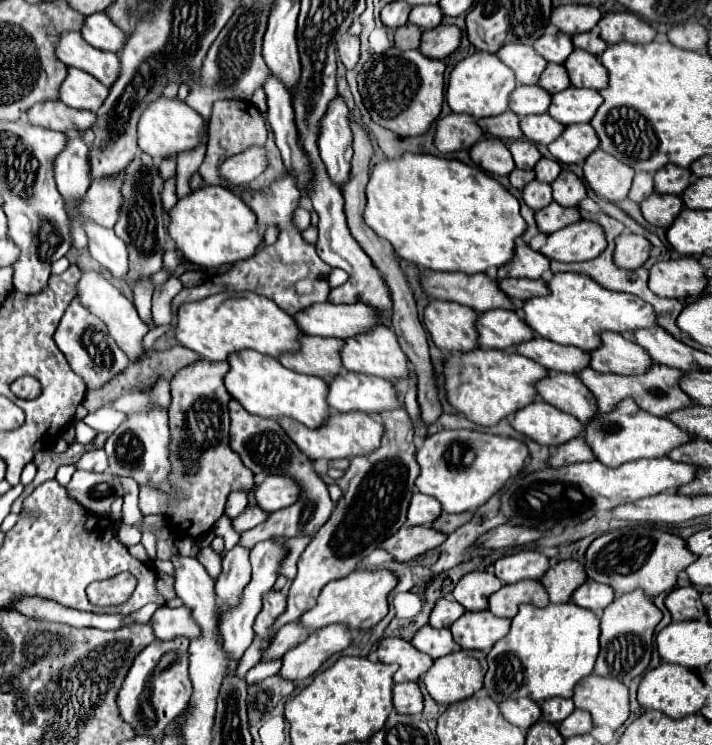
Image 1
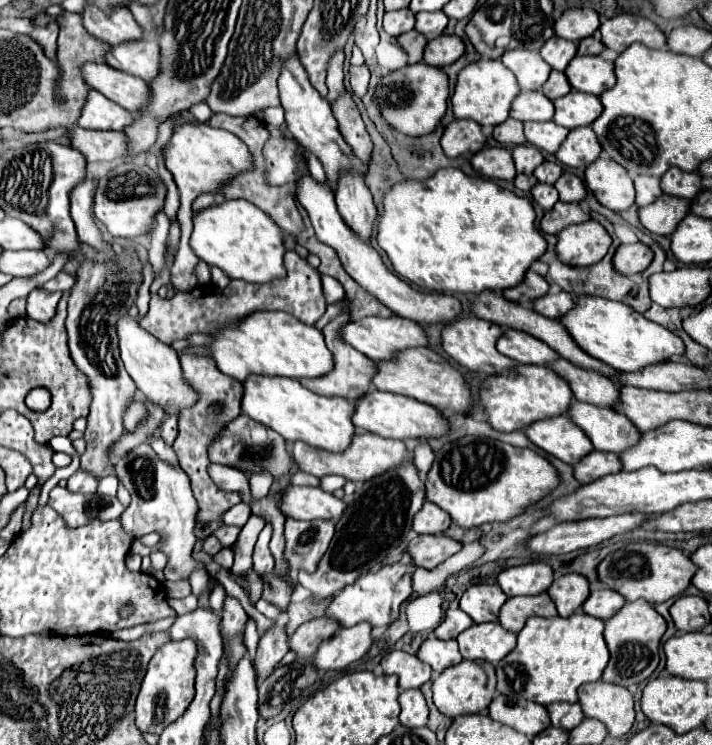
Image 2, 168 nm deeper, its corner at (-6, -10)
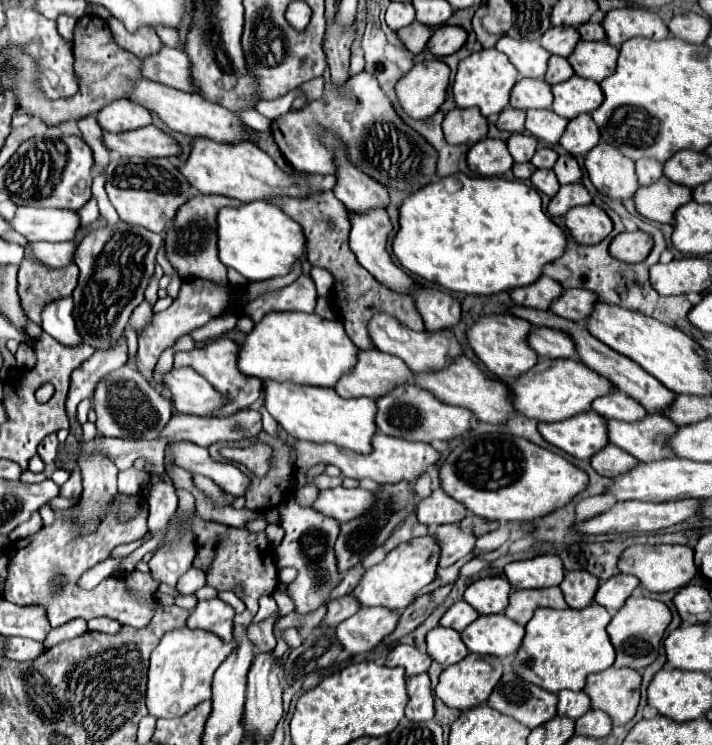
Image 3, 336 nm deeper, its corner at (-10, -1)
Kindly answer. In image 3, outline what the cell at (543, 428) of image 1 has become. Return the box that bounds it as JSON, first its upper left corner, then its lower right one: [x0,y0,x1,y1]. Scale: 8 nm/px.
[538,410,608,460]

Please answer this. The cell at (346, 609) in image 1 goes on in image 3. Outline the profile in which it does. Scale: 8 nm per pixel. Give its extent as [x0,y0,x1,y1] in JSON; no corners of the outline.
[354,536,440,610]

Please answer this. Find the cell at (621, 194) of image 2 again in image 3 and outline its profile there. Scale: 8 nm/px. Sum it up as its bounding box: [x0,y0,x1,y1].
[584,142,638,200]

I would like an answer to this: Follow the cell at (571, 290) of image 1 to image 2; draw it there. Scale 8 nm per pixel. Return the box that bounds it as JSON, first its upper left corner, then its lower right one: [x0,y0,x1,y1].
[558,295,684,371]

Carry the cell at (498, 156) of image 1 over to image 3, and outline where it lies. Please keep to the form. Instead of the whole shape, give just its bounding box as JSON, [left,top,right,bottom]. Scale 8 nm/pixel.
[466,138,514,176]

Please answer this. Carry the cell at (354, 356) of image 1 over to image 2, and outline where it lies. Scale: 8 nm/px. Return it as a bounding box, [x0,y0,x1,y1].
[372,347,470,413]

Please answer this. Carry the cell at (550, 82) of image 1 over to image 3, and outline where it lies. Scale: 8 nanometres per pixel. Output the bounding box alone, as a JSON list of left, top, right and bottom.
[546,56,574,84]

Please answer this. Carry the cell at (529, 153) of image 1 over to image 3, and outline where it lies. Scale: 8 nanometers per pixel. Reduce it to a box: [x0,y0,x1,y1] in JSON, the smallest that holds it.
[506,134,538,162]

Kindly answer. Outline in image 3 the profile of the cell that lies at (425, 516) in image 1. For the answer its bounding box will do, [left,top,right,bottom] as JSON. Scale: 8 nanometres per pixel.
[416,490,466,526]

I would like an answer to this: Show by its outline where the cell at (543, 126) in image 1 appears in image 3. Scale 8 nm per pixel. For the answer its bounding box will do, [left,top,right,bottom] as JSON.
[523,106,568,144]

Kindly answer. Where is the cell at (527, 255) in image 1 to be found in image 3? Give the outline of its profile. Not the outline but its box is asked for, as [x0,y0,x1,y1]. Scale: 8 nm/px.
[512,276,564,310]

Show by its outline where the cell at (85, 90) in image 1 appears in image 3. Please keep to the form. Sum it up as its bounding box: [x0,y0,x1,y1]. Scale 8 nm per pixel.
[96,100,152,134]

